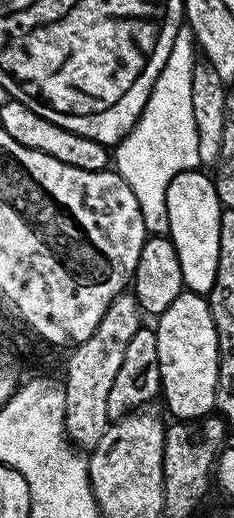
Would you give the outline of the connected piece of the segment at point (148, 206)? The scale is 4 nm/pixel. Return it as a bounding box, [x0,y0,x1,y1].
[112,24,200,236]

